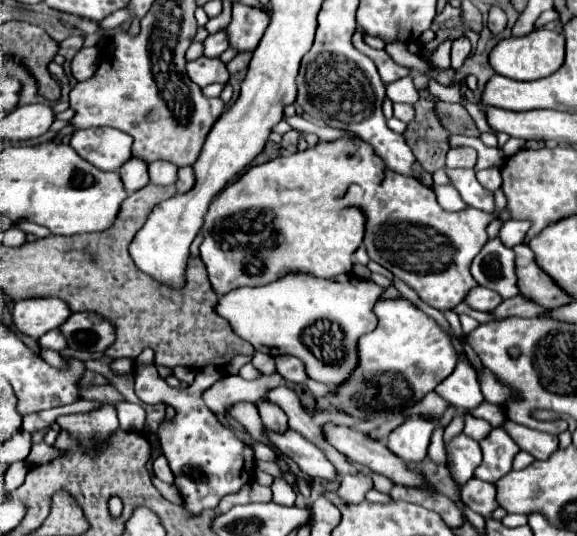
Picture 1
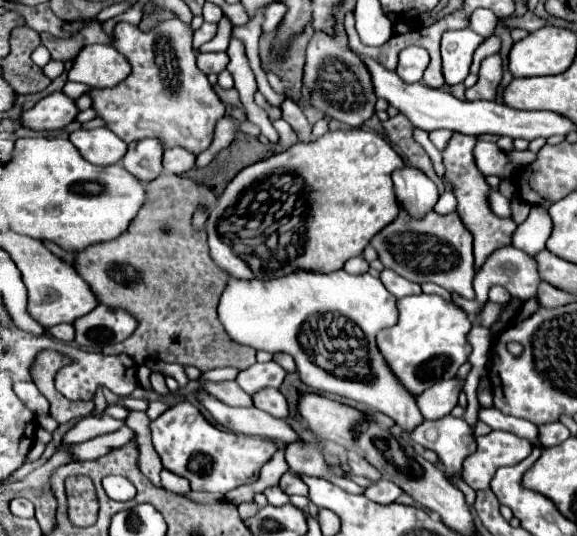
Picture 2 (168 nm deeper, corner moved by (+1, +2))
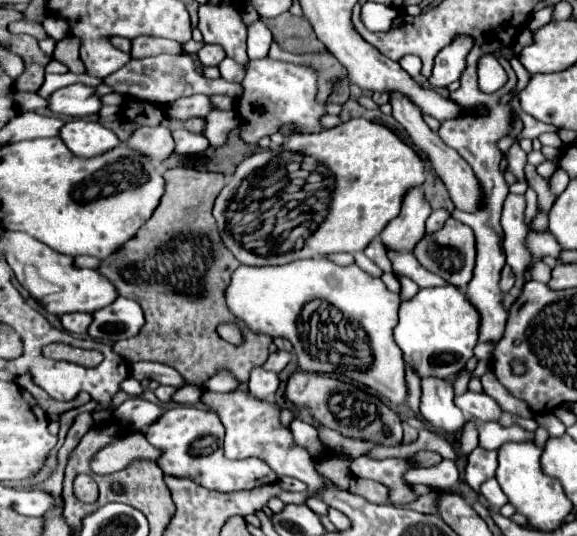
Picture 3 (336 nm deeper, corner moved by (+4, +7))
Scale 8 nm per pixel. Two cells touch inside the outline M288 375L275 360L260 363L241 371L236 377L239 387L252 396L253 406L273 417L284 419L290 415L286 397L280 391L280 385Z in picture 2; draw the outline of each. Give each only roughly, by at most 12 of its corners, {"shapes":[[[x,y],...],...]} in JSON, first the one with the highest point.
{"shapes":[[[275,360],[255,362],[236,382],[252,396],[280,388],[287,370]],[[280,388],[258,390],[253,406],[273,417],[290,415]]]}

